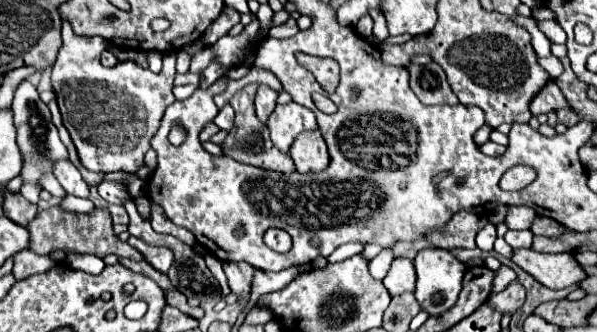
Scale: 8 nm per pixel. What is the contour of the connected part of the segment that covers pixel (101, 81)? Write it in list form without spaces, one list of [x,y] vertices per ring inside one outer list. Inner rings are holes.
[[[63,18],[63,48],[59,50],[57,62],[53,64],[51,72],[51,84],[57,96],[57,106],[63,118],[63,126],[69,130],[71,140],[77,148],[81,164],[91,172],[135,172],[143,166],[145,152],[151,148],[151,136],[159,130],[159,122],[163,118],[163,112],[169,104],[175,102],[173,96],[173,80],[176,76],[176,53],[169,52],[163,57],[161,74],[153,74],[151,70],[145,70],[137,66],[135,62],[119,62],[113,68],[105,68],[99,62],[99,54],[106,49],[108,42],[99,37],[77,36],[71,28],[71,24]]]

